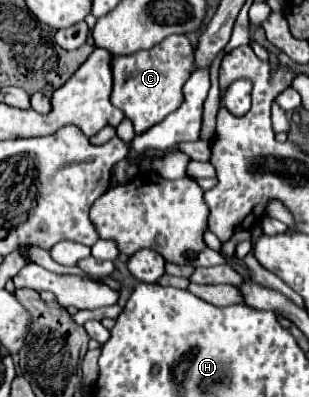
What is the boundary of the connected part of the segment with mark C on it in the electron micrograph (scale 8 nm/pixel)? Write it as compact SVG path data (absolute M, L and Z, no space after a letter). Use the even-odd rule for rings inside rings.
M173 35L155 45L151 51L129 57L113 57L113 93L111 101L133 123L137 135L161 123L183 101L183 85L193 73L193 47L185 35Z

